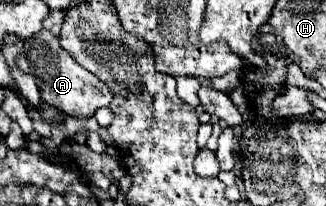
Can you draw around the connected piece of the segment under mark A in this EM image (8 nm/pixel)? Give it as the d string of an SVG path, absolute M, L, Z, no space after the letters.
M41 30L29 40L25 40L25 58L29 62L29 72L37 80L41 100L59 108L61 112L83 118L83 116L93 116L97 108L111 104L113 94L109 92L109 88L101 84L101 80L97 80L89 70L79 66L75 58L61 48L59 38L53 32Z

